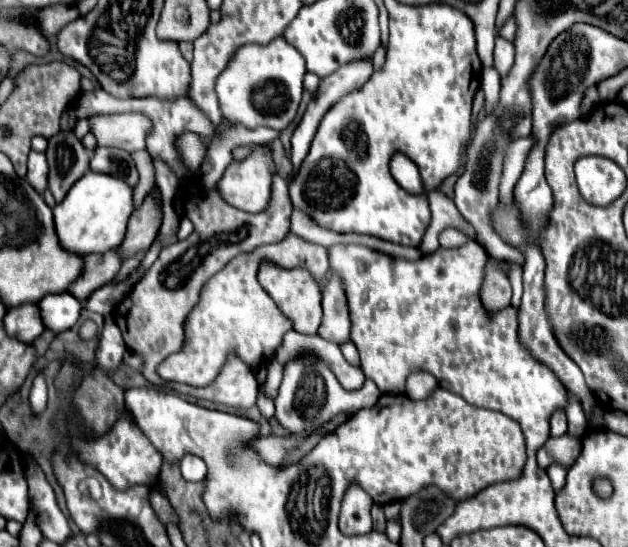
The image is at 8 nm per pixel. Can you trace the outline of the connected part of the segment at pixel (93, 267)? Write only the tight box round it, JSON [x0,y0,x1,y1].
[68,248,120,302]

